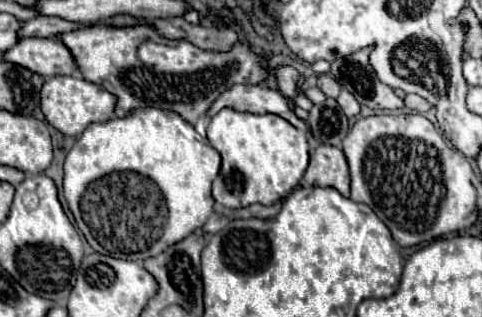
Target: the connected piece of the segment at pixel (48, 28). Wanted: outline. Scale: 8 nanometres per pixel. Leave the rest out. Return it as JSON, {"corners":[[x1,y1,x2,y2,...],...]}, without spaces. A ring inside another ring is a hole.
{"corners":[[37,16,29,22,23,22,17,36,19,38,29,38,29,36,41,36,41,38,53,38,61,32,69,32,75,28,81,28,83,24,75,24,75,22,67,22,61,18,47,18,47,16]]}

